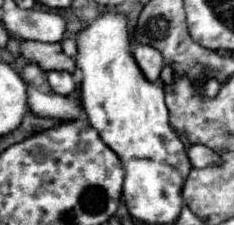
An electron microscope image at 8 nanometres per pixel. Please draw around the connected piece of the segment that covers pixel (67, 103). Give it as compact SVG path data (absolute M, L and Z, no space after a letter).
M37 63L19 67L17 73L27 83L27 105L37 117L75 121L83 115L83 107L73 97L55 95L47 83L47 73Z

